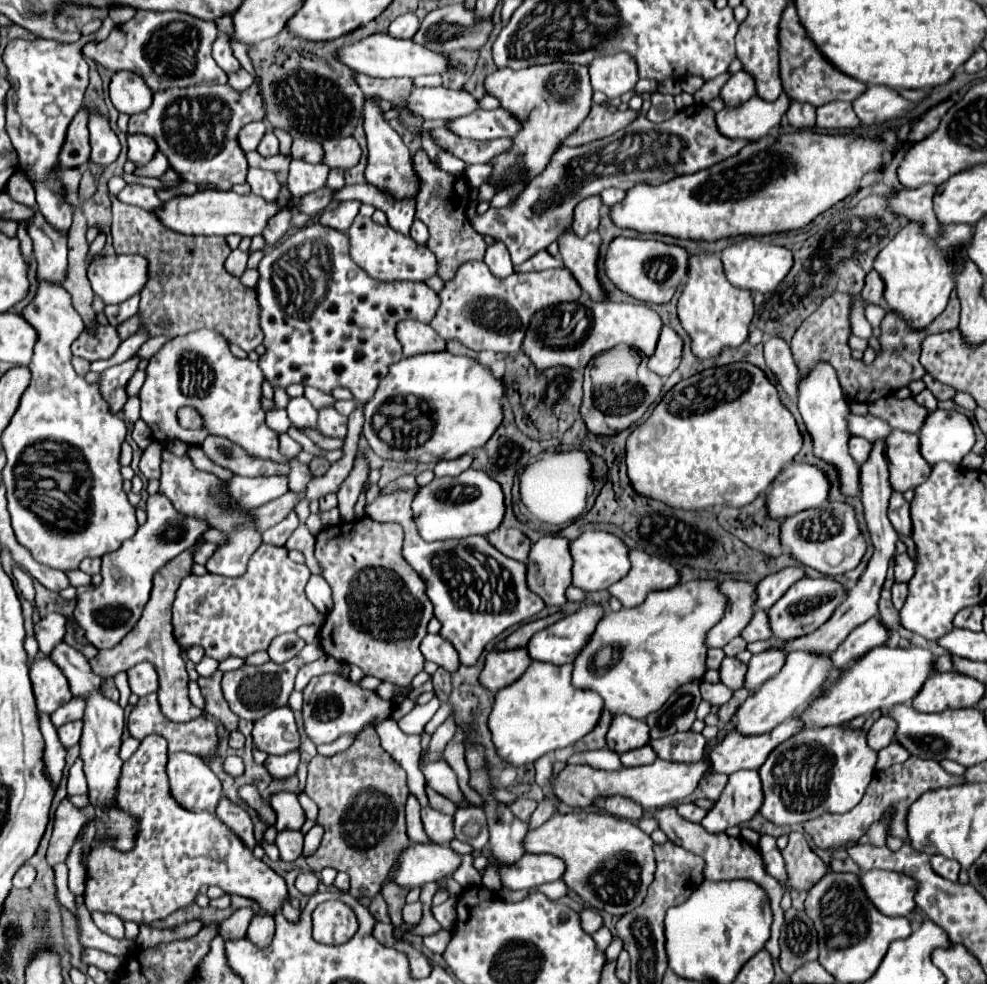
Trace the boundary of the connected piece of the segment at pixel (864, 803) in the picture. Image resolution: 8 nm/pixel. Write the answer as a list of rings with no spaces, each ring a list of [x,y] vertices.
[[[911,756],[903,764],[895,764],[895,766],[889,766],[887,770],[879,770],[873,776],[863,800],[853,810],[849,810],[847,814],[823,814],[819,818],[807,820],[803,824],[803,828],[813,838],[817,848],[823,848],[823,850],[843,848],[843,846],[857,844],[859,838],[863,836],[863,832],[867,832],[867,828],[871,824],[881,822],[887,814],[891,814],[887,834],[901,838],[905,844],[911,844],[911,842],[907,842],[907,824],[905,824],[907,810],[909,810],[911,802],[915,802],[919,796],[923,796],[929,790],[943,788],[943,786],[957,786],[957,784],[963,784],[963,782],[965,782],[963,776],[953,776],[953,774],[945,772],[941,768],[941,764],[935,762],[935,760],[925,760],[925,758]]]

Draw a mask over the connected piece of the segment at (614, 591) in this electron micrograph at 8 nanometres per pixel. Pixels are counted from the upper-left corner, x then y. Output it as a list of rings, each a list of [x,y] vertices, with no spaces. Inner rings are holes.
[[[629,550],[631,570],[619,582],[609,586],[609,594],[615,596],[621,606],[631,608],[643,602],[643,598],[653,590],[669,590],[677,584],[677,570],[641,550]]]

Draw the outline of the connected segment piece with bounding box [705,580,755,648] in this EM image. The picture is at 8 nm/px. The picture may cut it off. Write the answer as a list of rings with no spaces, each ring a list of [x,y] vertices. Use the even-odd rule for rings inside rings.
[[[727,580],[719,584],[719,592],[727,596],[727,614],[707,632],[707,648],[723,648],[731,638],[739,636],[749,624],[755,604],[755,584]]]

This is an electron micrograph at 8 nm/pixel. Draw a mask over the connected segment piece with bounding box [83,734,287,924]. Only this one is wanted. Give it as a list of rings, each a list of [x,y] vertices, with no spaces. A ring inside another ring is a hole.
[[[157,734],[143,738],[139,750],[123,764],[115,806],[139,820],[137,838],[135,846],[127,852],[115,850],[111,842],[103,842],[103,846],[89,852],[83,892],[87,910],[113,912],[121,920],[151,924],[189,906],[201,888],[219,886],[227,894],[255,900],[269,916],[281,912],[287,900],[285,880],[265,862],[253,858],[243,842],[227,830],[217,816],[183,810],[171,798],[165,764],[167,742]]]

